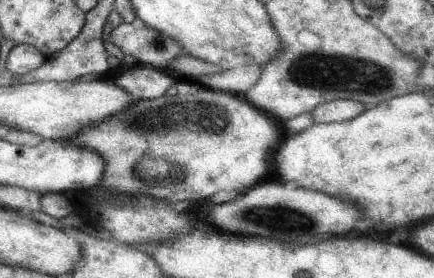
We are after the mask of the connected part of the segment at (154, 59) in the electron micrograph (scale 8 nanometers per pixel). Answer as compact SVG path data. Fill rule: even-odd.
M137 18L111 28L111 31L103 36L103 42L105 41L117 46L124 55L133 56L139 65L164 68L167 71L169 64L179 56L179 52L184 52L179 42L171 40L158 30L147 28Z

